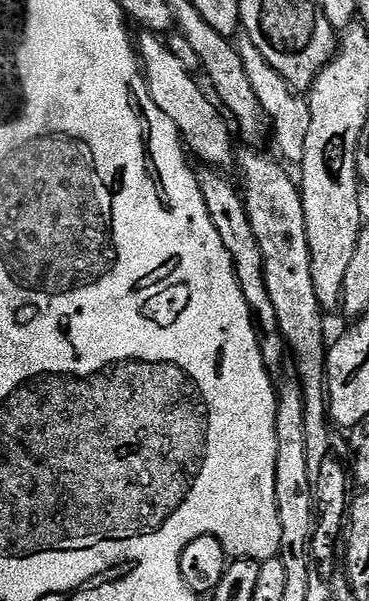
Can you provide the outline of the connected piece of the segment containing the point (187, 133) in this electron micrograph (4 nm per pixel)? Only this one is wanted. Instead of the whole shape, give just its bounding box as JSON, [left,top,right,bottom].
[138,32,234,168]

